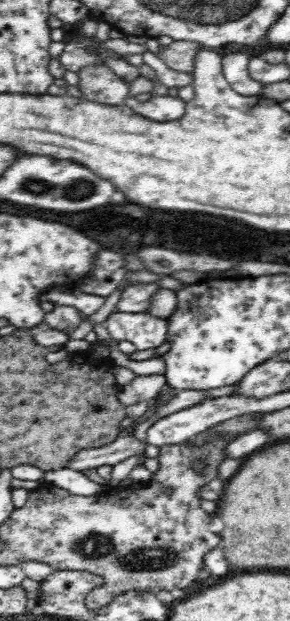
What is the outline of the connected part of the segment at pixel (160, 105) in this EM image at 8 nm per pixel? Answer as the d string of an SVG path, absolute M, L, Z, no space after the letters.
M177 95L151 97L147 102L139 102L135 96L125 99L127 107L131 108L143 119L155 122L169 122L183 116L186 103Z

